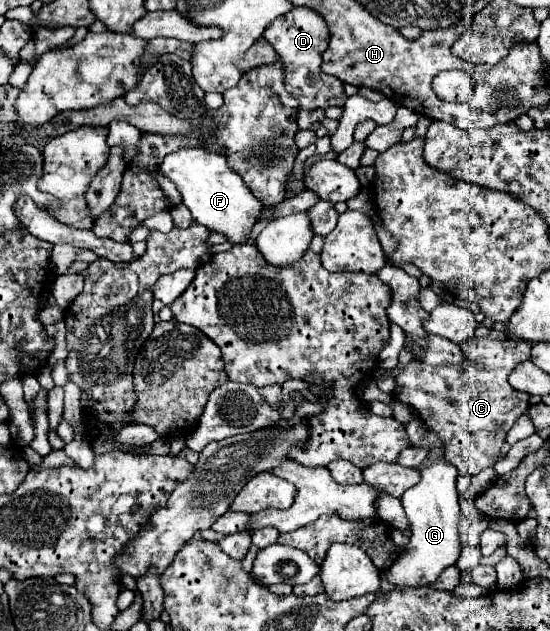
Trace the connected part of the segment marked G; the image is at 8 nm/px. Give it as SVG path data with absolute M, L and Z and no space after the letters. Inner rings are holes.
M436 461L430 467L420 471L422 479L418 485L408 489L402 497L404 511L410 521L410 543L406 545L406 551L394 561L394 565L388 569L388 579L398 589L410 589L410 587L426 587L438 579L438 575L454 565L460 555L460 503L458 503L458 491L456 491L456 469L446 461Z

